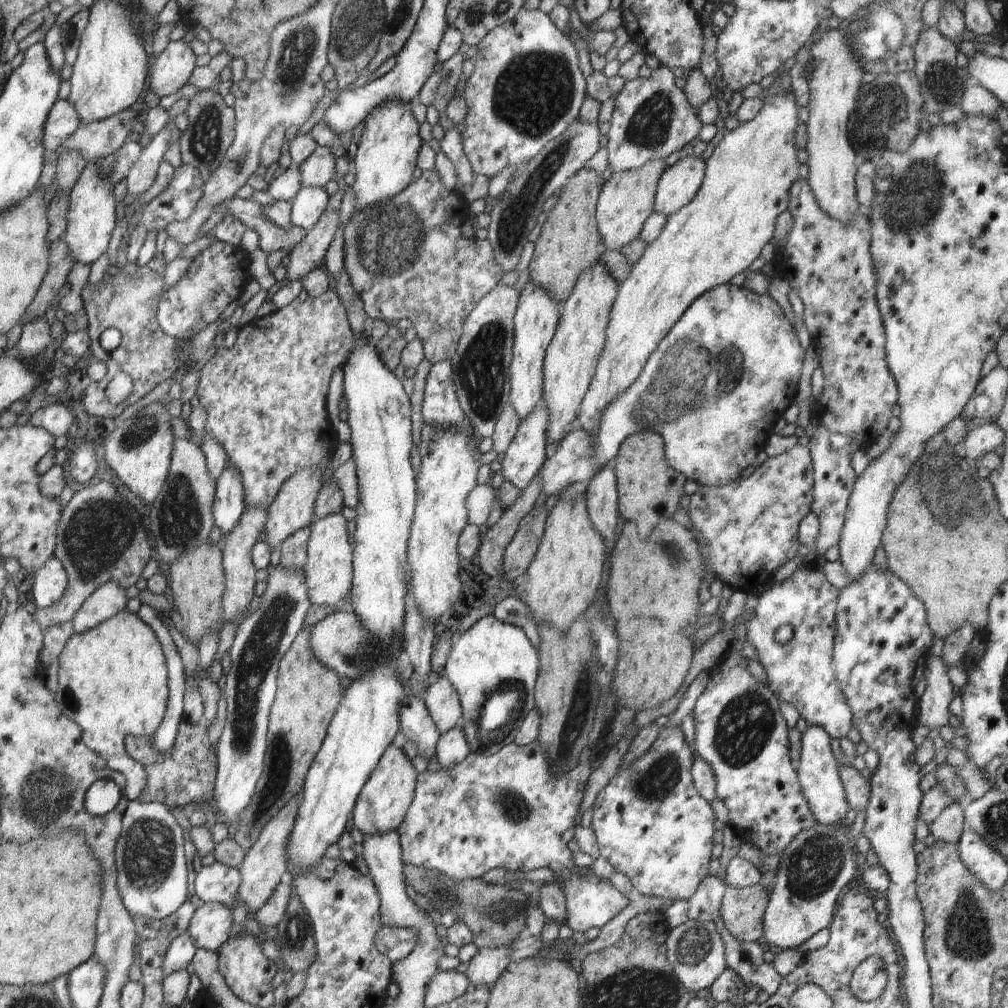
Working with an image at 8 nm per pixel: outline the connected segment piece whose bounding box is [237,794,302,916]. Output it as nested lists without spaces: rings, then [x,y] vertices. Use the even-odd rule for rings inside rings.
[[[296,794],[296,797],[292,798],[290,802],[286,802],[286,806],[282,806],[282,810],[274,818],[270,818],[266,822],[266,826],[262,828],[254,846],[251,846],[250,850],[245,852],[246,856],[239,868],[242,878],[237,892],[242,904],[246,904],[250,916],[253,916],[257,910],[260,910],[268,902],[268,898],[270,898],[270,894],[274,892],[276,886],[286,879],[288,862],[286,846],[290,844],[290,834],[294,830],[294,822],[296,822],[300,804],[302,804],[302,794]]]

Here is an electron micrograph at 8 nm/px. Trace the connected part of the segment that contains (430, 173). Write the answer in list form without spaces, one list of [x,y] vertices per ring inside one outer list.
[[[436,167],[432,169],[422,169],[422,173],[419,179],[410,182],[408,186],[400,194],[392,198],[388,198],[385,202],[380,202],[372,208],[366,208],[366,210],[355,210],[348,223],[344,227],[344,269],[350,282],[352,282],[352,288],[356,290],[358,298],[362,300],[364,310],[368,318],[371,320],[388,320],[395,324],[401,318],[408,318],[412,323],[412,327],[416,329],[417,338],[423,344],[423,350],[426,360],[430,364],[434,364],[440,361],[450,361],[456,354],[458,341],[462,334],[463,324],[466,322],[468,315],[474,310],[474,307],[494,288],[498,285],[498,282],[502,278],[503,270],[501,266],[498,266],[496,258],[494,258],[494,252],[492,245],[488,242],[488,239],[481,240],[478,238],[464,238],[462,236],[460,228],[468,219],[468,202],[465,198],[456,190],[448,190],[444,183],[441,181],[440,172]]]

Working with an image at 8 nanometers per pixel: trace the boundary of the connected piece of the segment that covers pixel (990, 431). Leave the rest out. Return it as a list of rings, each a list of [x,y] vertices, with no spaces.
[[[996,422],[977,426],[969,430],[964,439],[966,458],[972,463],[976,458],[983,458],[988,452],[1000,451],[1004,440],[1006,434]]]

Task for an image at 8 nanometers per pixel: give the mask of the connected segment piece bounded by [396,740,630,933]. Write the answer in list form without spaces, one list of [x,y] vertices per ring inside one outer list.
[[[534,740],[526,746],[518,746],[516,742],[503,746],[496,754],[492,755],[479,755],[476,753],[470,753],[462,762],[458,762],[449,769],[439,768],[437,771],[424,770],[417,775],[414,798],[407,810],[404,822],[398,826],[396,832],[400,835],[400,844],[402,847],[402,860],[405,864],[412,866],[420,866],[420,868],[428,868],[430,870],[438,870],[442,874],[446,874],[448,878],[452,878],[454,882],[462,882],[466,878],[479,878],[482,874],[492,870],[494,868],[506,868],[506,870],[512,870],[512,872],[530,872],[536,868],[550,868],[555,874],[556,879],[560,882],[561,889],[563,890],[566,899],[566,920],[565,924],[568,924],[572,928],[573,932],[586,932],[592,926],[598,926],[602,928],[607,924],[614,916],[618,915],[628,904],[630,900],[626,898],[620,890],[609,880],[600,878],[589,868],[580,868],[574,864],[572,860],[572,852],[568,849],[568,842],[573,839],[574,835],[574,818],[580,812],[580,803],[582,802],[584,788],[588,782],[592,770],[590,768],[590,758],[592,756],[592,749],[586,747],[580,752],[580,758],[578,758],[578,764],[576,768],[572,768],[570,772],[558,778],[554,778],[554,772],[550,768],[550,758],[546,754],[546,750],[542,750],[541,743],[538,740]]]

